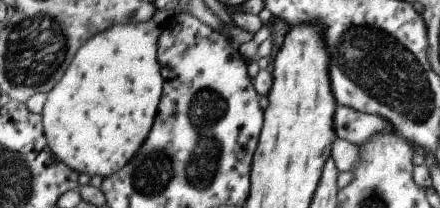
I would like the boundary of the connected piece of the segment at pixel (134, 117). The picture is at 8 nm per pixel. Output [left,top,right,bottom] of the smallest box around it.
[41,22,162,177]

